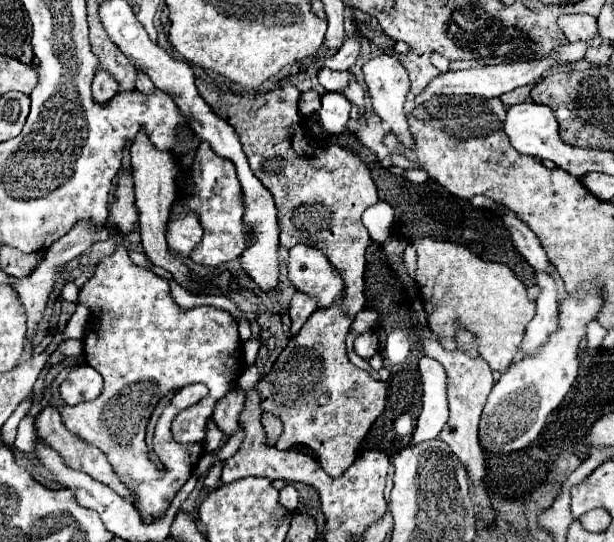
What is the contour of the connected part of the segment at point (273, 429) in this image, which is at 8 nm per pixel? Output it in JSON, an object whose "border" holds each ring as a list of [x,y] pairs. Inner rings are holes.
{"border":[[[262,413],[262,425],[266,429],[268,443],[272,443],[272,446],[274,446],[274,441],[278,439],[278,435],[282,431],[282,423],[276,417],[272,417],[272,413]]]}

